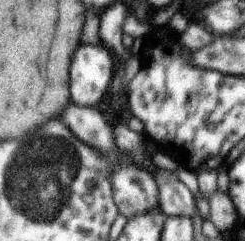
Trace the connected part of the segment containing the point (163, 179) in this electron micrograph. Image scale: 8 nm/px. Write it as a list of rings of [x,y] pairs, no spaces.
[[[159,169],[155,178],[161,187],[161,209],[167,216],[190,215],[190,217],[194,217],[194,215],[198,215],[192,191],[188,189],[188,185],[184,185],[178,179],[176,171]]]

